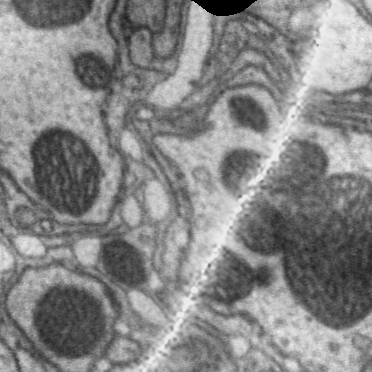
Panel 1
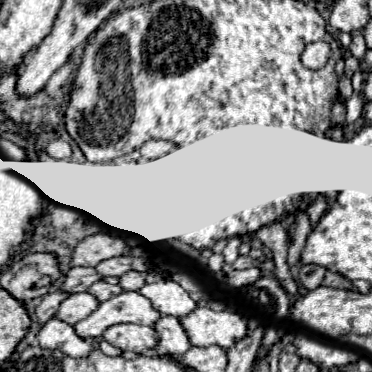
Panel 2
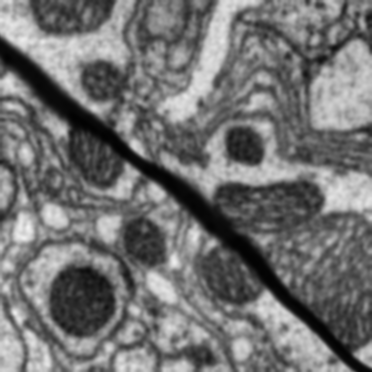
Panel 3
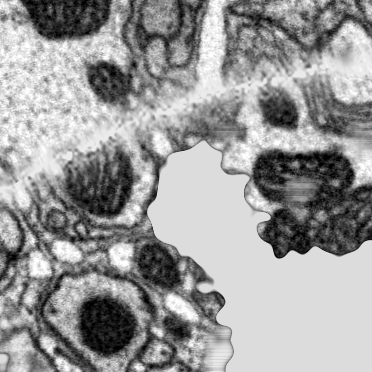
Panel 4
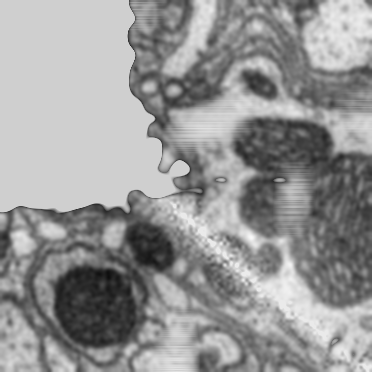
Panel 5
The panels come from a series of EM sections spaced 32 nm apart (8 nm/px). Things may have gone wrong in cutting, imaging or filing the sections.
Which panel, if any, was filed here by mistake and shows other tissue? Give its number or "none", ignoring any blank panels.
2

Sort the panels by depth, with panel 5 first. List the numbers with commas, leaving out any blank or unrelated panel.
5, 1, 3, 4

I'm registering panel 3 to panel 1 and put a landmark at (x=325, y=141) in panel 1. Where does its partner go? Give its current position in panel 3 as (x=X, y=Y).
(x=324, y=180)

